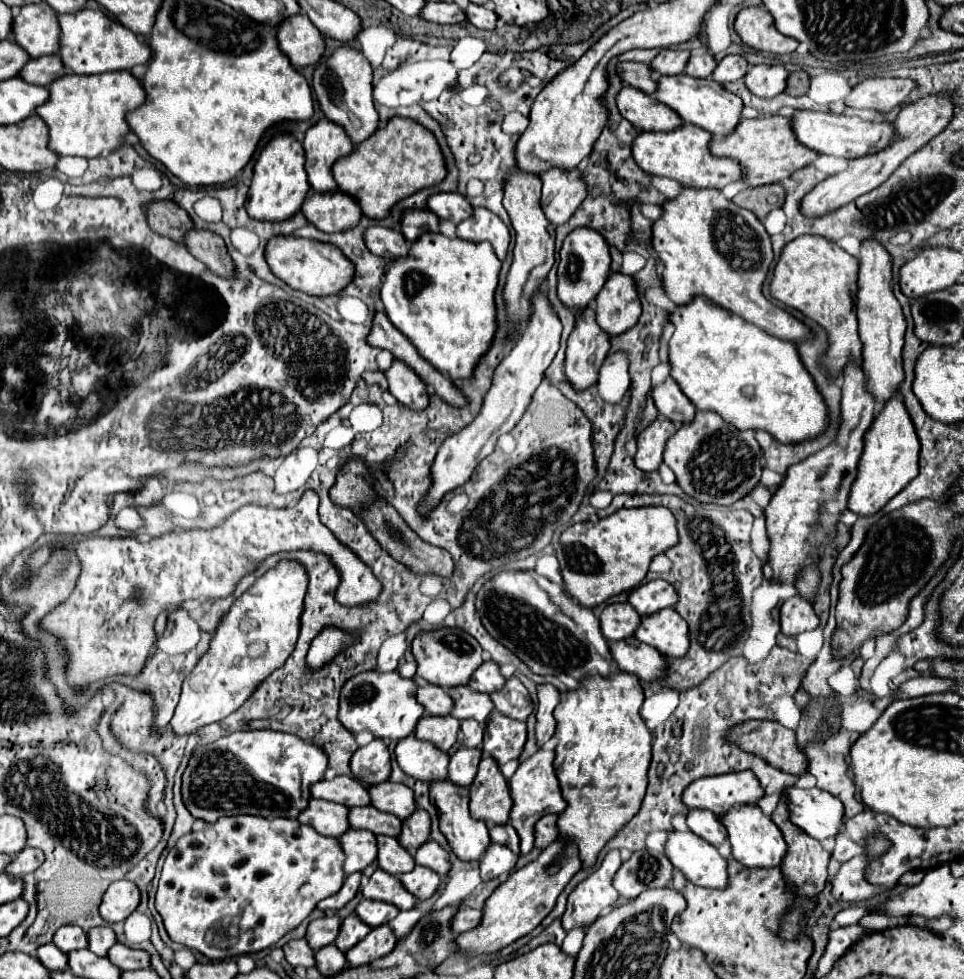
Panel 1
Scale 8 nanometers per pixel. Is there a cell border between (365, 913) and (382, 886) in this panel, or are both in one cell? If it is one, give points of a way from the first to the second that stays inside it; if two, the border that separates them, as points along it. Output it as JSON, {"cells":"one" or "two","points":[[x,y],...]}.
{"cells":"two","points":[[365,898],[374,901],[383,901],[384,903],[395,905],[399,909],[399,911]]}

